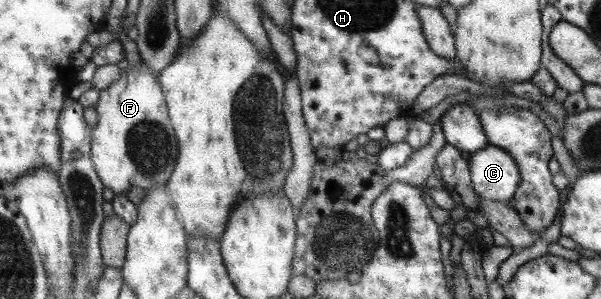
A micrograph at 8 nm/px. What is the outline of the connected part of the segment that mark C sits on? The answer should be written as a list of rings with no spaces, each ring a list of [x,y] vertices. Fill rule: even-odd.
[[[488,144],[470,153],[467,164],[476,195],[507,203],[517,192],[521,171],[510,154],[506,154],[502,148]]]

